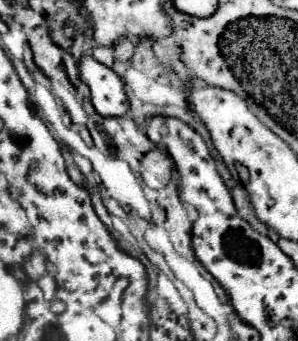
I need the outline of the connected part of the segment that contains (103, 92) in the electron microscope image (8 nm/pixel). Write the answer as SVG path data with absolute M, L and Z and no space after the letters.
M84 54L78 62L80 80L90 88L92 104L100 116L124 116L128 112L128 98L120 76L108 66Z

